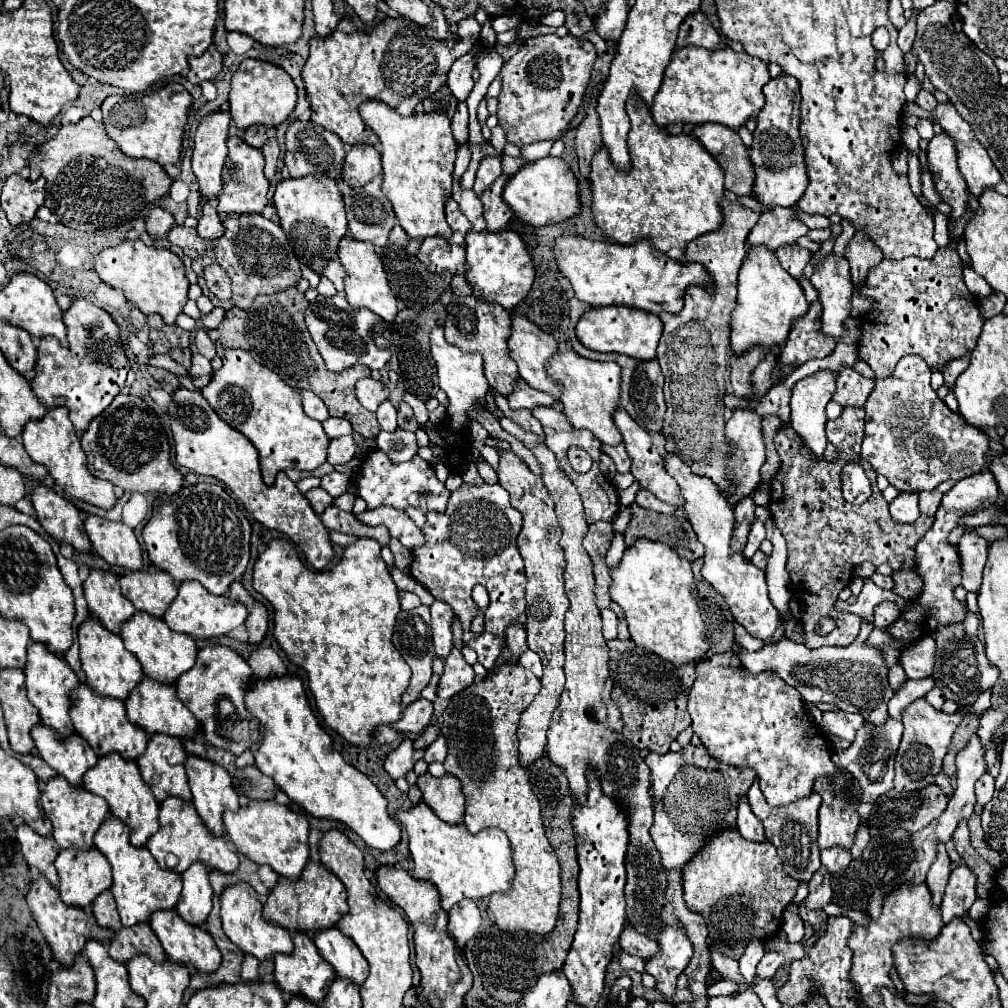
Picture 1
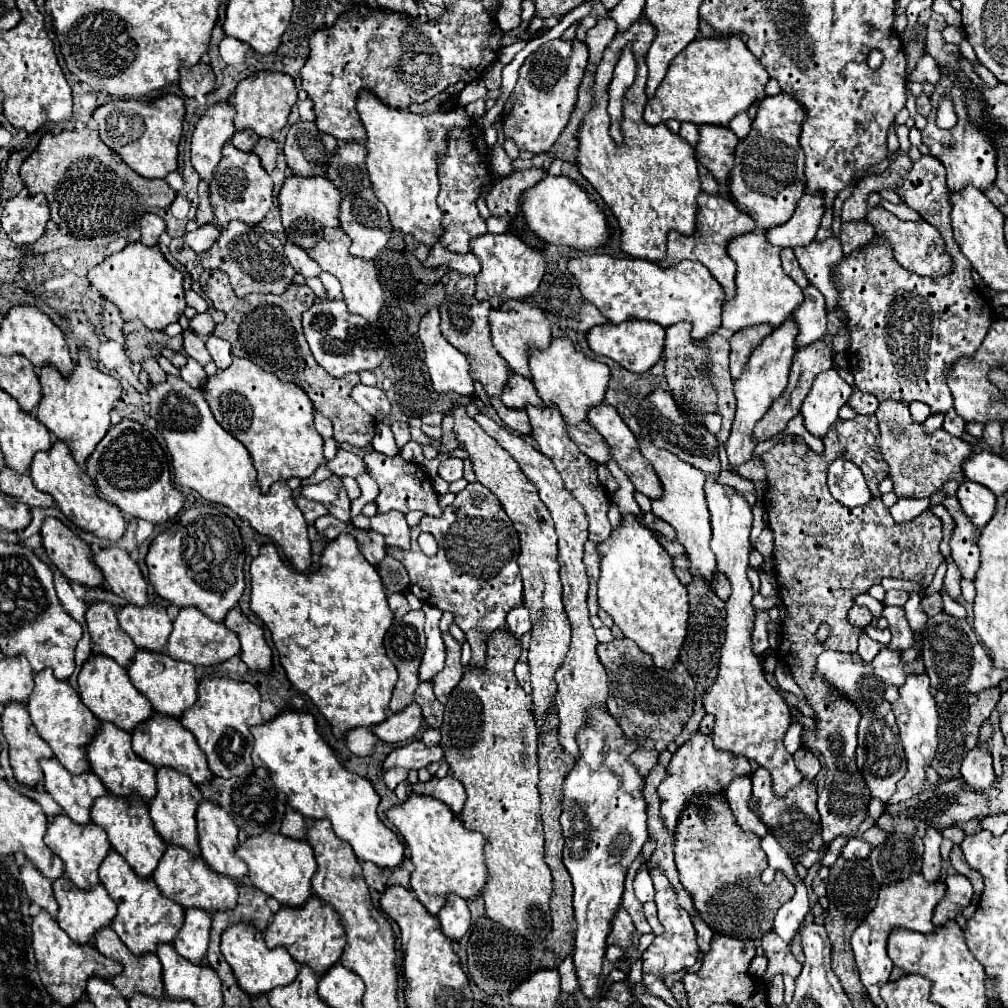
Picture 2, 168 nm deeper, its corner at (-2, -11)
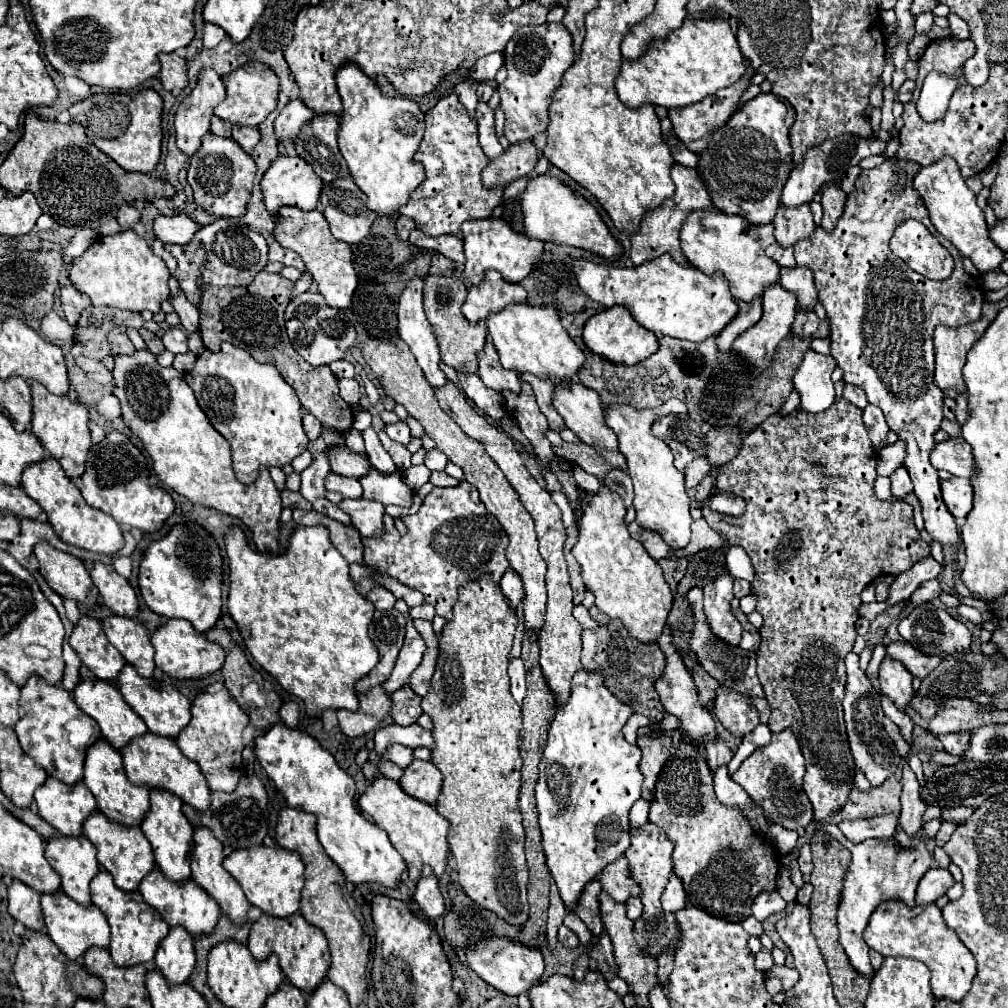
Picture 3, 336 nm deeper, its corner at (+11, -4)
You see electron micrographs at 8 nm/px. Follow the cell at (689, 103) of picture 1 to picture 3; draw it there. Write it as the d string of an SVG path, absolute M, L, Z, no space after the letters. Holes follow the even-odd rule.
M714 17L714 19L684 19L682 27L676 31L668 33L666 37L654 39L646 53L640 59L624 59L620 65L620 73L616 77L616 91L620 101L626 107L640 107L644 103L652 105L662 105L662 107L686 107L692 103L702 101L708 95L714 95L718 89L732 85L734 81L740 79L740 75L746 71L744 57L740 53L738 41L724 17Z

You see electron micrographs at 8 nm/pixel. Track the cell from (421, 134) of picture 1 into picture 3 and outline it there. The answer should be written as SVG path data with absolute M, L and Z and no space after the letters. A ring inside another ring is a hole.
M354 63L342 65L336 71L336 85L342 99L338 131L340 153L348 163L354 183L366 193L366 205L370 211L390 215L408 203L410 191L414 191L424 179L422 165L412 159L424 135L424 113L412 99L384 95Z

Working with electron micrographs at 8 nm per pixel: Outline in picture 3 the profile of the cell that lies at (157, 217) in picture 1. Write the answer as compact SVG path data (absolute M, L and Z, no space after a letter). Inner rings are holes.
M122 205L116 213L116 219L118 219L120 229L132 229L132 225L140 221L140 213L132 205Z

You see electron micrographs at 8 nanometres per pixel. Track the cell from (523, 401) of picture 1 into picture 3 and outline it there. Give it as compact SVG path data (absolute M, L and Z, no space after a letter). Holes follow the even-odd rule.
M490 339L486 341L484 349L478 351L478 365L480 365L478 375L486 387L490 387L494 391L504 391L504 389L510 389L512 393L520 391L518 373L514 369L500 367L494 343Z

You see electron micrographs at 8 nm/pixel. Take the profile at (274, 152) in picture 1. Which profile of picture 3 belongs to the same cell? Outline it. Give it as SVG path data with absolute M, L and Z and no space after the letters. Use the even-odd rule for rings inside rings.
M232 125L232 139L236 139L244 151L252 153L252 149L256 147L256 143L260 141L260 131L256 127Z

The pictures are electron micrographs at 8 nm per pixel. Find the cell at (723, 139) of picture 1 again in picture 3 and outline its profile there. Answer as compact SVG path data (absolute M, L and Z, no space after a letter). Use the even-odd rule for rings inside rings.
M746 65L746 73L742 75L740 81L736 81L732 87L726 87L724 91L718 91L716 95L692 105L692 107L680 107L680 111L668 111L668 117L672 121L672 131L678 135L678 139L694 153L702 153L706 149L706 143L708 143L708 137L712 133L714 127L722 127L730 115L738 109L738 103L740 103L740 97L742 93L748 89L750 85L750 79L754 75L754 69L750 65Z

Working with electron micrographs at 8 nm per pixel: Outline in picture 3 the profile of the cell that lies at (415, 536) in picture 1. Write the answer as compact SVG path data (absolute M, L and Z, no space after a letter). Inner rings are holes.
M342 499L338 507L352 517L354 527L362 537L378 535L382 531L384 505L368 499Z

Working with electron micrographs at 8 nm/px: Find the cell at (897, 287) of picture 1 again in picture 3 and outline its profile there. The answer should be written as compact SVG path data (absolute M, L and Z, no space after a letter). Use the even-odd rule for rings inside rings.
M896 157L886 159L882 165L862 171L860 177L854 183L854 191L848 195L844 213L838 219L836 227L832 231L824 231L820 225L812 231L810 237L796 241L794 255L798 265L806 265L814 271L814 285L818 291L820 301L826 307L828 319L830 319L830 355L836 357L838 367L844 371L844 383L852 383L856 387L862 387L868 395L868 401L882 409L888 427L898 435L900 441L906 443L906 457L904 467L910 473L910 479L914 483L914 493L922 503L922 515L926 523L926 531L932 535L932 539L940 541L942 545L960 545L958 525L950 511L944 507L942 495L940 495L940 479L938 471L930 465L930 449L936 445L934 433L940 429L940 423L944 419L942 415L942 391L934 385L934 345L932 345L932 333L936 325L946 327L958 327L972 323L980 319L982 303L984 303L984 291L980 289L978 281L968 275L962 267L962 255L960 251L940 235L928 217L928 211L916 195L912 187L912 179L920 165L912 161L900 161ZM916 219L928 227L928 231L952 253L954 257L954 273L948 277L948 281L930 281L922 275L918 275L902 259L898 259L888 243L896 231L896 227L906 221Z

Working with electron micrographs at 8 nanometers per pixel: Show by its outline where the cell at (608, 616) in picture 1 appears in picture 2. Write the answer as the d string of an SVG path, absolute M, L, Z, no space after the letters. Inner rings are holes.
M591 616L591 624L595 626L595 634L597 634L597 640L599 640L599 642L607 644L607 642L613 640L613 632L611 632L611 628L607 628L607 626L599 620L599 616Z

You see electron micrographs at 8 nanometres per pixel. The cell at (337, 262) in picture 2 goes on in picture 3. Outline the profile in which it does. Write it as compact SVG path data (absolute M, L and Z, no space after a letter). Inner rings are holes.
M280 207L276 215L276 227L274 227L274 239L288 249L294 249L300 259L304 261L306 269L310 271L314 283L318 285L318 293L324 297L324 301L330 307L344 309L352 303L354 289L358 285L356 271L352 267L352 251L350 245L334 239L324 215L320 215L318 209L314 211L302 211L298 207Z

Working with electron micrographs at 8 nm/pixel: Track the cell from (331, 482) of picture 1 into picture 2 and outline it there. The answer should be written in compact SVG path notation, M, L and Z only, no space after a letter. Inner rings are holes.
M331 476L313 486L303 486L301 496L321 502L329 510L329 514L343 522L349 522L349 498L339 476Z

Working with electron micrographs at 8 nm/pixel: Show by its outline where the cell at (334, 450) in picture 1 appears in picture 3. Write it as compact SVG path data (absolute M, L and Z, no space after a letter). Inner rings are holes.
M338 447L336 451L330 451L328 461L330 461L332 473L342 475L342 477L360 479L360 477L368 475L368 471L370 471L368 457L360 455L360 453L354 453L348 447Z

